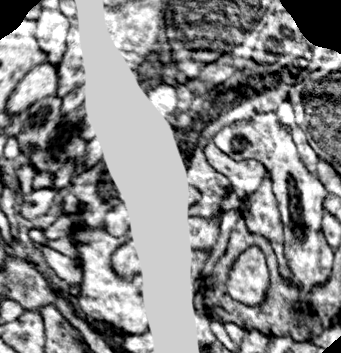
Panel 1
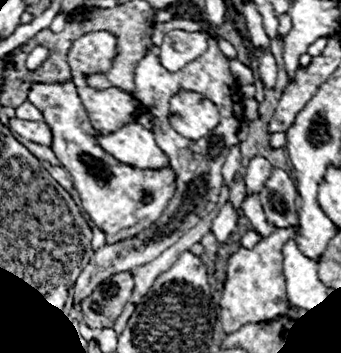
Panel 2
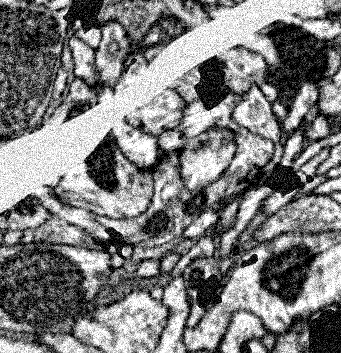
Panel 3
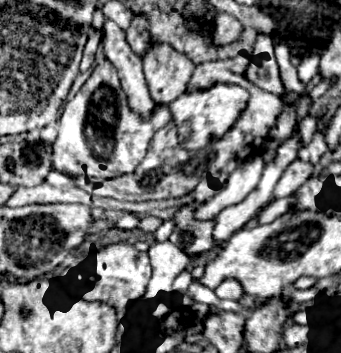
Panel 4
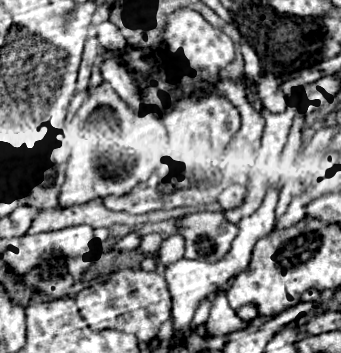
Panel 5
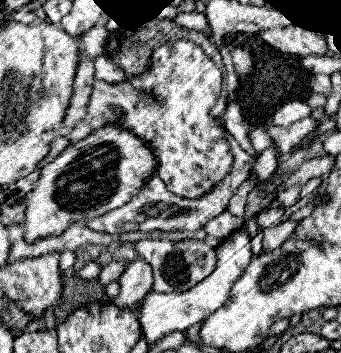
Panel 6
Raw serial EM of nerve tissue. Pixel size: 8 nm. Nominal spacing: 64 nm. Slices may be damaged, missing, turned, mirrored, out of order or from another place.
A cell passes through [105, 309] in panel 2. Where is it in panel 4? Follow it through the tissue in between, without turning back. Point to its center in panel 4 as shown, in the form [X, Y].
[21, 164]

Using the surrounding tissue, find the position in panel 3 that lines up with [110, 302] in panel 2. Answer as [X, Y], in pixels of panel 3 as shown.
[11, 218]

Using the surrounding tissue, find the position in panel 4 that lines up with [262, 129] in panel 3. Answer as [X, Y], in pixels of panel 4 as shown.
[269, 86]

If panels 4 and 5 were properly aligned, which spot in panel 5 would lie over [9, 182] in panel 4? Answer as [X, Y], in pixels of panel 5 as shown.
[23, 208]

